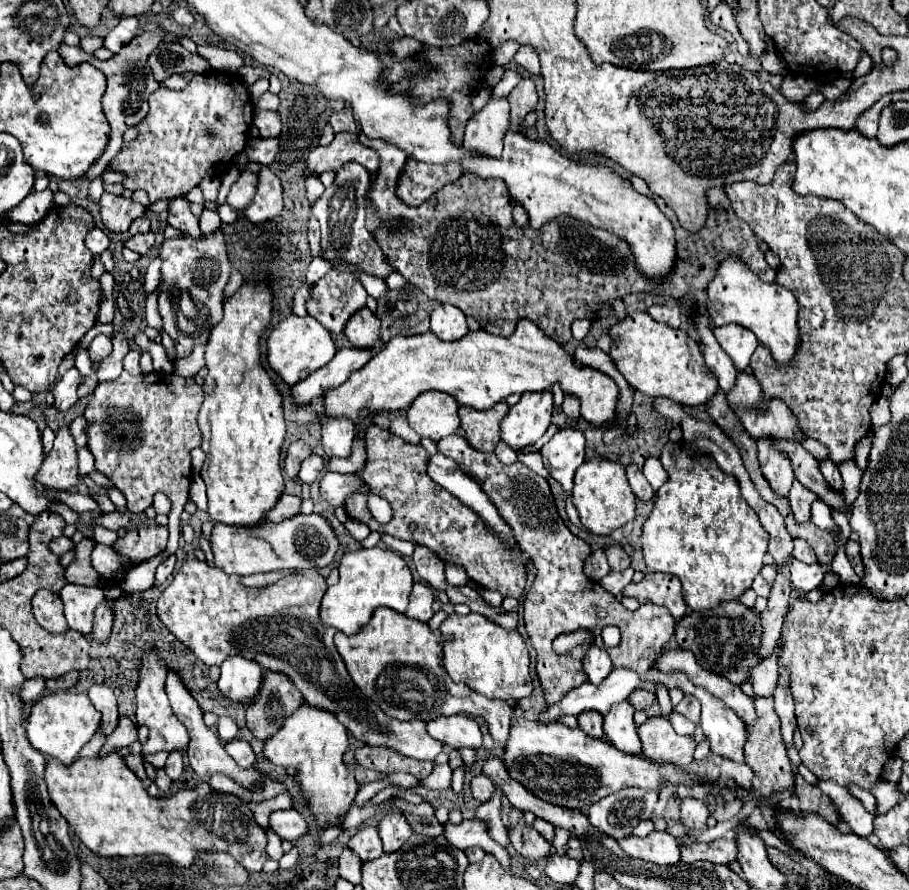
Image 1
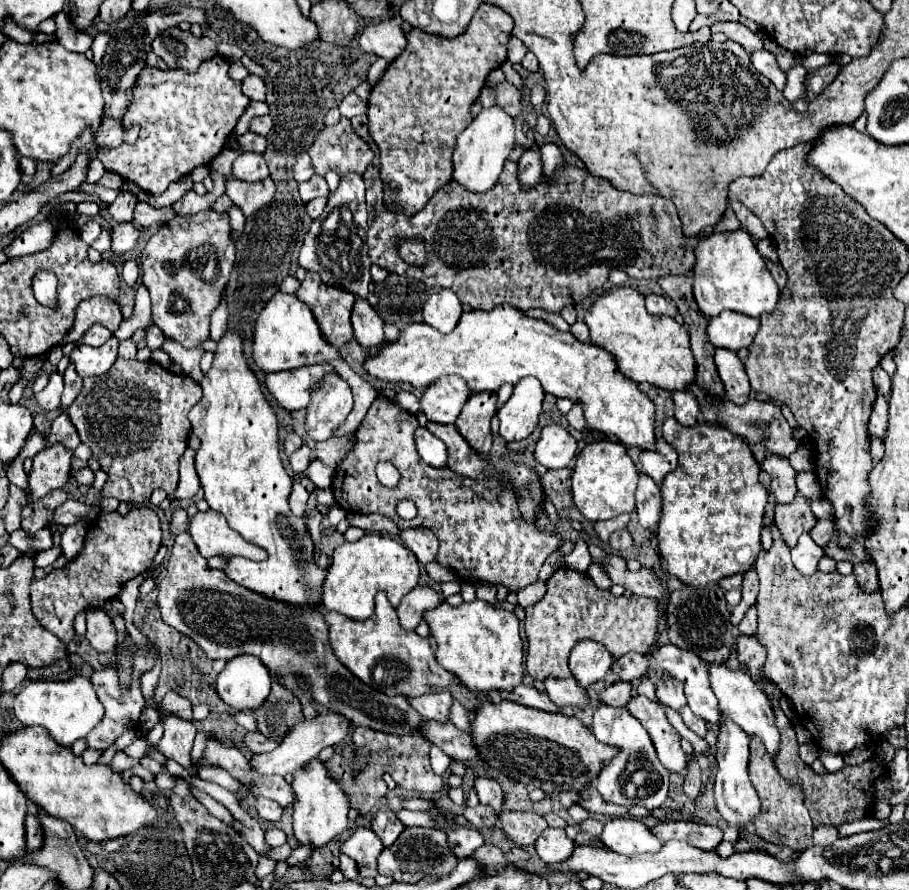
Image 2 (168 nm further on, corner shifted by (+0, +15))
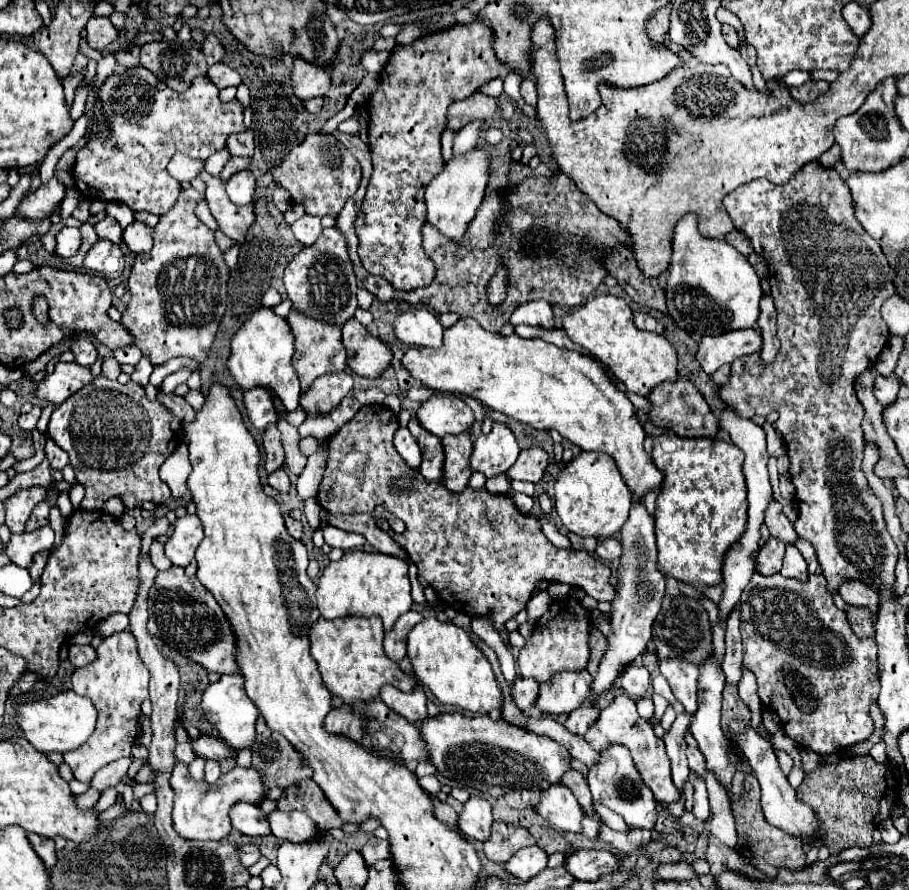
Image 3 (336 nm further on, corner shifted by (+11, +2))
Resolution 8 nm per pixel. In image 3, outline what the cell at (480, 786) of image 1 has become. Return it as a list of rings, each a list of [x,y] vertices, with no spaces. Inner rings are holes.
[[[472,795],[460,813],[460,831],[466,833],[472,839],[486,841],[490,837],[490,825],[492,825],[492,807],[486,799]]]

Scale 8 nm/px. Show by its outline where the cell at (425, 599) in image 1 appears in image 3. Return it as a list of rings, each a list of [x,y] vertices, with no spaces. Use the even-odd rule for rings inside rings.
[[[408,611],[404,615],[398,617],[396,625],[392,631],[386,633],[384,637],[384,651],[390,659],[394,661],[400,661],[404,655],[406,655],[406,639],[408,639],[408,633],[410,629],[422,621],[422,615],[418,611]]]

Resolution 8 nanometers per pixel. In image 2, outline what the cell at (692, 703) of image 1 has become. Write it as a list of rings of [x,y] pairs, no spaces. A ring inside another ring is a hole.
[[[661,678],[657,682],[657,700],[663,704],[663,706],[669,706],[673,710],[681,710],[687,700],[685,700],[685,692],[683,692],[683,684],[675,678]]]

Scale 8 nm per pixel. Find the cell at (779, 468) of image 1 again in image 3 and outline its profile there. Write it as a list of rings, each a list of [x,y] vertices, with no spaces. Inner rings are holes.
[[[772,497],[772,501],[768,503],[768,509],[766,509],[766,525],[772,533],[772,537],[782,539],[784,543],[792,545],[798,539],[798,535],[794,531],[794,525],[788,521],[788,517],[782,511],[782,503],[774,497]]]

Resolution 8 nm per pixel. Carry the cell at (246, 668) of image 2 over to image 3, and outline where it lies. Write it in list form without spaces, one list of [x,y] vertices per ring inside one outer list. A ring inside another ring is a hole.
[[[240,673],[222,675],[216,683],[210,683],[202,697],[202,709],[204,709],[206,719],[218,729],[220,737],[234,749],[250,747],[254,743],[254,739],[256,739],[254,723],[260,713],[258,713],[256,705],[252,705],[252,699],[244,693],[244,677]]]

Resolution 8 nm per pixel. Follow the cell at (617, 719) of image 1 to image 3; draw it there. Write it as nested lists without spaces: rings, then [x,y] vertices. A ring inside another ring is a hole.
[[[608,745],[604,753],[600,753],[600,759],[596,761],[596,765],[588,769],[588,785],[590,785],[594,801],[622,815],[630,827],[654,829],[656,799],[652,795],[652,789],[648,789],[644,781],[640,781],[640,773],[636,773],[632,755],[628,753],[628,749],[624,749],[624,745]]]

